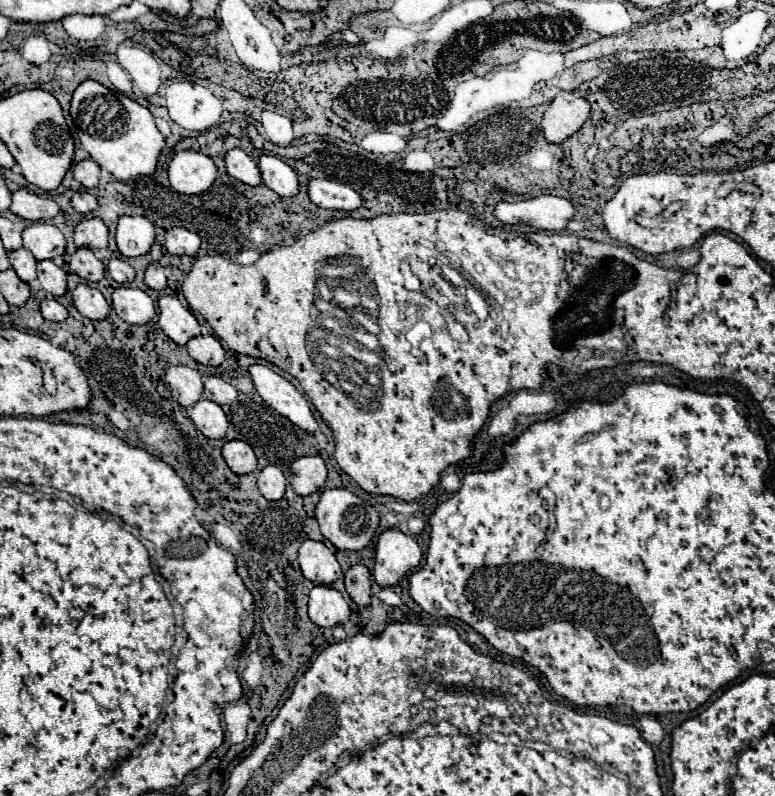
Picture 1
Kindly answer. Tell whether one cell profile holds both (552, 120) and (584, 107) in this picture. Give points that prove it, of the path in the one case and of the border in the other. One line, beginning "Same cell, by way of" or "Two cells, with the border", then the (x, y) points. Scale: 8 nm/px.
Same cell, by way of (568, 117)

